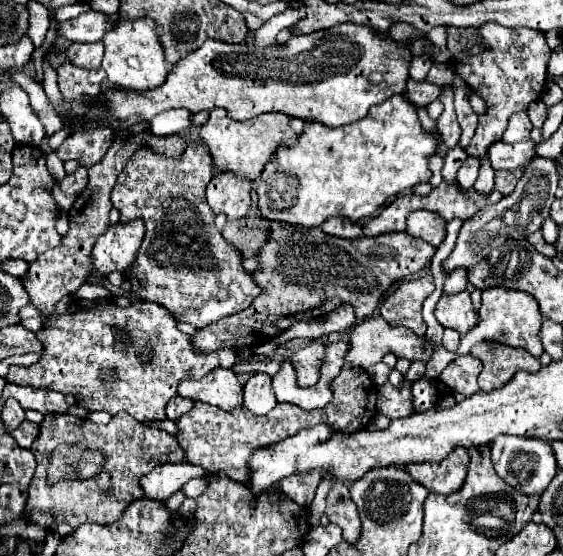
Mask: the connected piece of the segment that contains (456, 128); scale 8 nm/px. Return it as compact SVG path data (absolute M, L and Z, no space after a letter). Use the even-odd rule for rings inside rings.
M446 85L446 87L442 87L442 93L438 97L442 101L442 105L444 105L444 113L438 119L438 131L440 131L440 137L446 143L446 147L456 147L458 139L460 139L460 125L458 125L456 115L454 115L452 95L454 95L452 87Z

